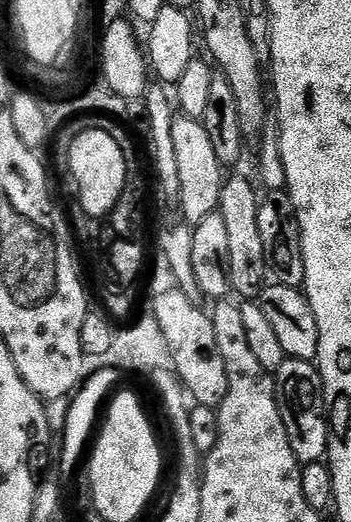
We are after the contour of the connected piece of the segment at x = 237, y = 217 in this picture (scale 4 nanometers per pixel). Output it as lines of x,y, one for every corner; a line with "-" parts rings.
234,176
225,181
220,194
217,212
224,218
225,229
228,230
228,274
230,275
231,289
237,291
244,300
257,299
259,292
268,283
268,269
264,258
264,246
260,242
260,226
256,226
256,214
258,213
259,193
254,193
254,188
242,176

